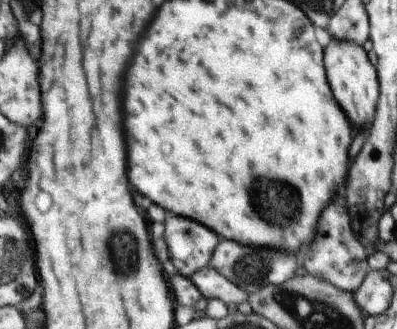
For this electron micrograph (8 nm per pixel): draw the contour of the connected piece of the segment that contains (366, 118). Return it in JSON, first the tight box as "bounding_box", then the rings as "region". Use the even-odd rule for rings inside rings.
{"bounding_box":[323,40,379,133],"region":[[[332,40],[324,49],[323,61],[327,81],[337,105],[349,120],[354,133],[370,131],[379,101],[379,82],[377,70],[368,59],[362,46]]]}

